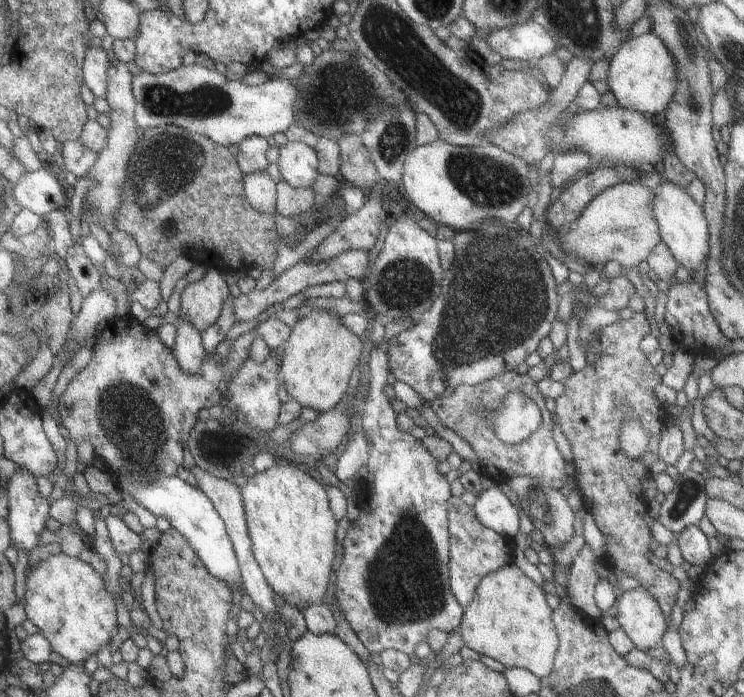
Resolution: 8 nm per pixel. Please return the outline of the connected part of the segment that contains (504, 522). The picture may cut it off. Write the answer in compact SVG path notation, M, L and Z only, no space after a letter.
M498 484L484 489L473 506L476 518L489 529L513 539L518 532L519 509L510 503Z

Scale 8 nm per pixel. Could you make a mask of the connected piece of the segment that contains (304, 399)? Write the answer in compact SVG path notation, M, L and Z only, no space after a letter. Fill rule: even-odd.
M318 309L291 327L292 332L283 344L280 376L288 394L302 407L325 413L341 402L348 390L348 381L354 367L359 364L362 344L358 335L342 326L341 315Z

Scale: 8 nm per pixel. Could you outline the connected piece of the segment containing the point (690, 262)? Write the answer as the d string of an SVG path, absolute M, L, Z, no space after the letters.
M670 181L662 186L653 188L655 196L652 210L659 226L661 242L672 253L674 260L686 270L696 272L707 260L709 254L709 228L703 211L703 206L697 203L690 195Z

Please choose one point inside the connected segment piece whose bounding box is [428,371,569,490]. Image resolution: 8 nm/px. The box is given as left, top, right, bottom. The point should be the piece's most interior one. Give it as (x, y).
(537, 455)

